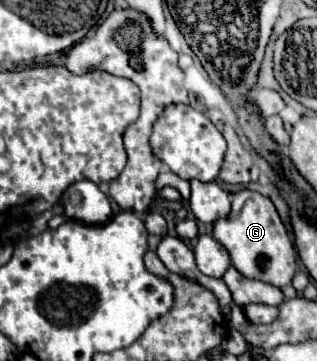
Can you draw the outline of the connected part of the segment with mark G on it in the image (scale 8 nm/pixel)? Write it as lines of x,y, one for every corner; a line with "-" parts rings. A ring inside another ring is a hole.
245,188
233,194
229,216
219,218
213,224
213,238
227,248
231,264
247,278
257,278
277,288
283,288
291,284
291,278
297,272
295,248
289,240
287,228
283,226
273,202
259,192
251,192

